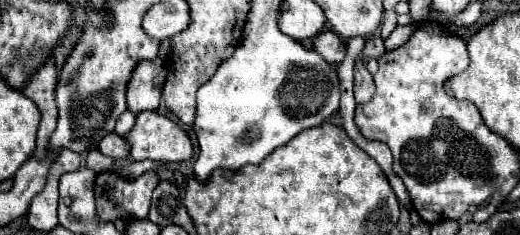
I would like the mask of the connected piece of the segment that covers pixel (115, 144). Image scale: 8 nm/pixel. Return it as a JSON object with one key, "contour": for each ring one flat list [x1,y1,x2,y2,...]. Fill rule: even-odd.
{"contour":[[108,134,100,144,98,144,98,150,104,154,104,156,110,156,110,158,126,158,130,154,130,144,118,136,118,134]]}

